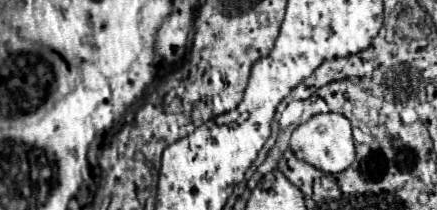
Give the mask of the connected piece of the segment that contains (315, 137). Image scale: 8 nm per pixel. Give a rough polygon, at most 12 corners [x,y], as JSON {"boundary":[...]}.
{"boundary":[[337,113],[299,125],[289,147],[321,171],[355,159],[351,123]]}

